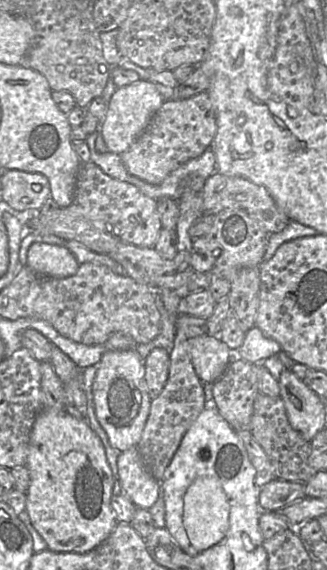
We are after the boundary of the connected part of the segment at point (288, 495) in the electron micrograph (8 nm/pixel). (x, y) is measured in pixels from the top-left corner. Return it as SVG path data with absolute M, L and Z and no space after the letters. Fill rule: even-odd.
M274 479L259 489L261 511L279 512L306 497L306 483Z

